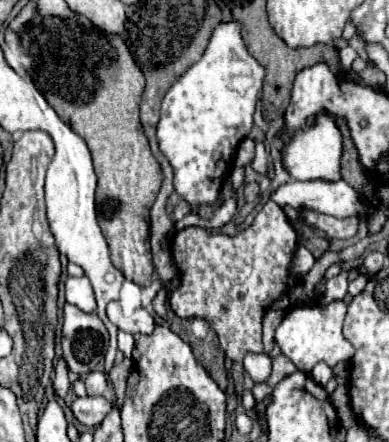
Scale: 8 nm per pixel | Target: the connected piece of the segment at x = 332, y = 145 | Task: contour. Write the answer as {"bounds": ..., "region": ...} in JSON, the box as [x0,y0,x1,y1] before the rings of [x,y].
{"bounds":[280,113,344,181],"region":[[[320,113],[312,127],[296,129],[290,135],[290,139],[284,141],[280,153],[282,153],[284,169],[296,181],[314,181],[314,179],[340,181],[342,179],[342,175],[340,175],[340,161],[342,161],[342,153],[344,153],[342,133],[338,129],[334,117],[328,113]]]}

